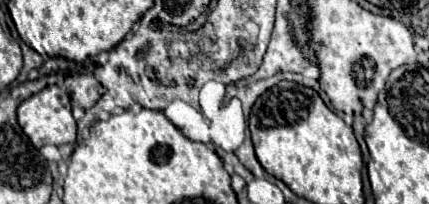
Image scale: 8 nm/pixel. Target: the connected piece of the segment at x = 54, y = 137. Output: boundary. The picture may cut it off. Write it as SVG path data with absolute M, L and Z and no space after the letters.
M47 86L39 94L21 102L21 106L17 110L17 118L19 118L19 126L23 128L23 132L29 136L31 144L37 150L45 144L61 146L61 144L75 142L77 126L75 126L75 118L71 114L71 100L69 100L69 94L65 90L61 90L59 86Z

